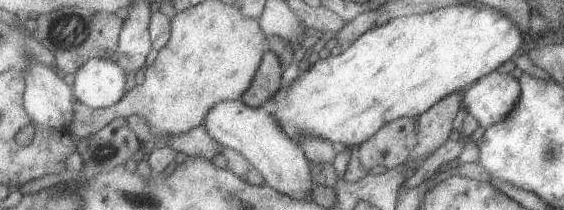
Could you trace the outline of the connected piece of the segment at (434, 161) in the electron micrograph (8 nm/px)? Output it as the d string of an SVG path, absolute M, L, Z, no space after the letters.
M448 140L442 144L437 150L434 150L424 162L423 166L419 167L413 176L406 178L404 182L405 188L421 186L425 180L433 177L433 174L439 169L442 164L451 162L463 152L463 141Z

